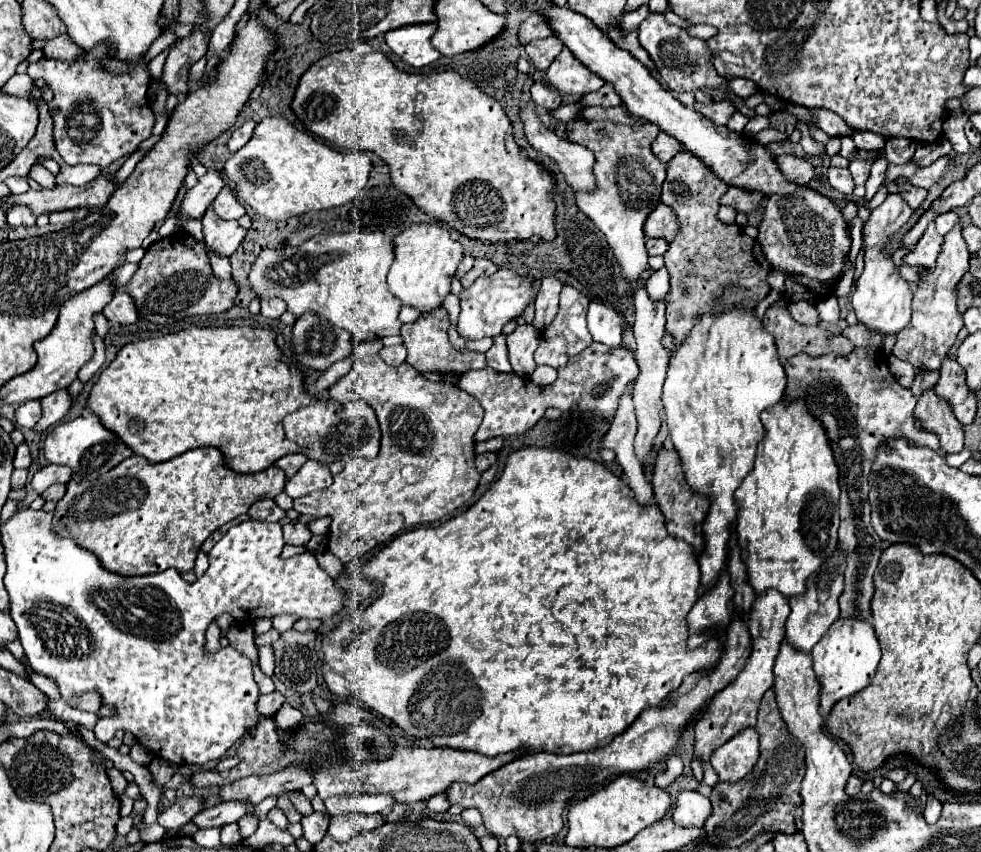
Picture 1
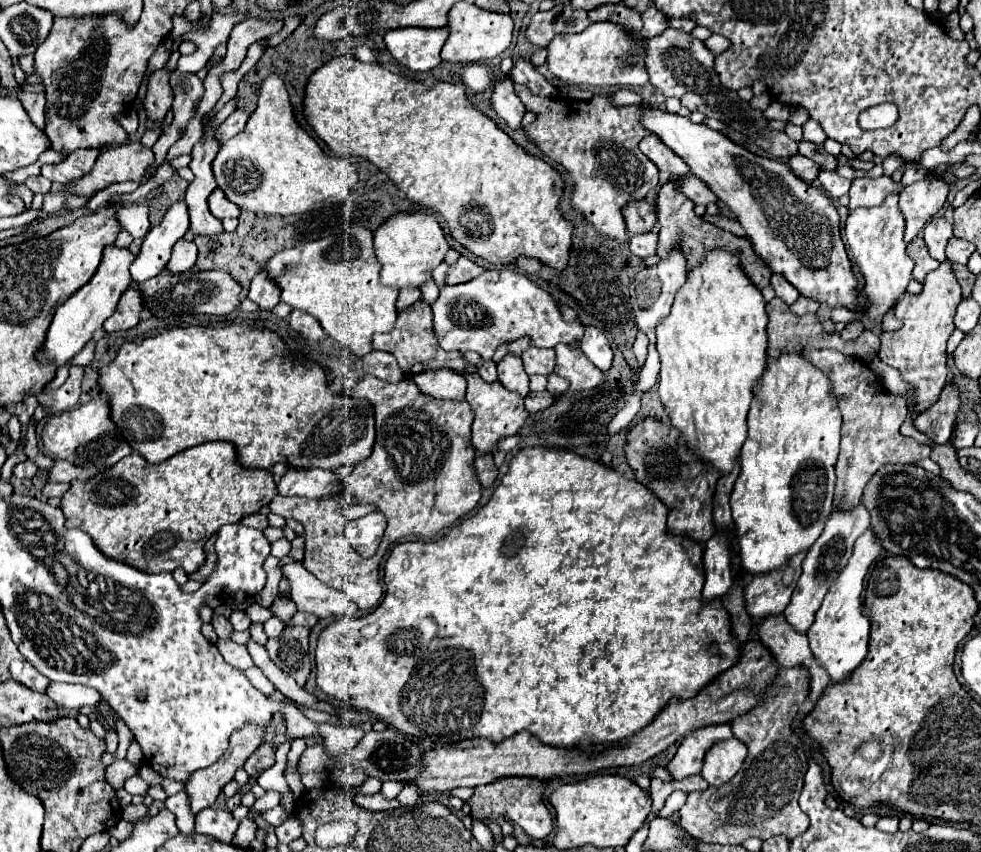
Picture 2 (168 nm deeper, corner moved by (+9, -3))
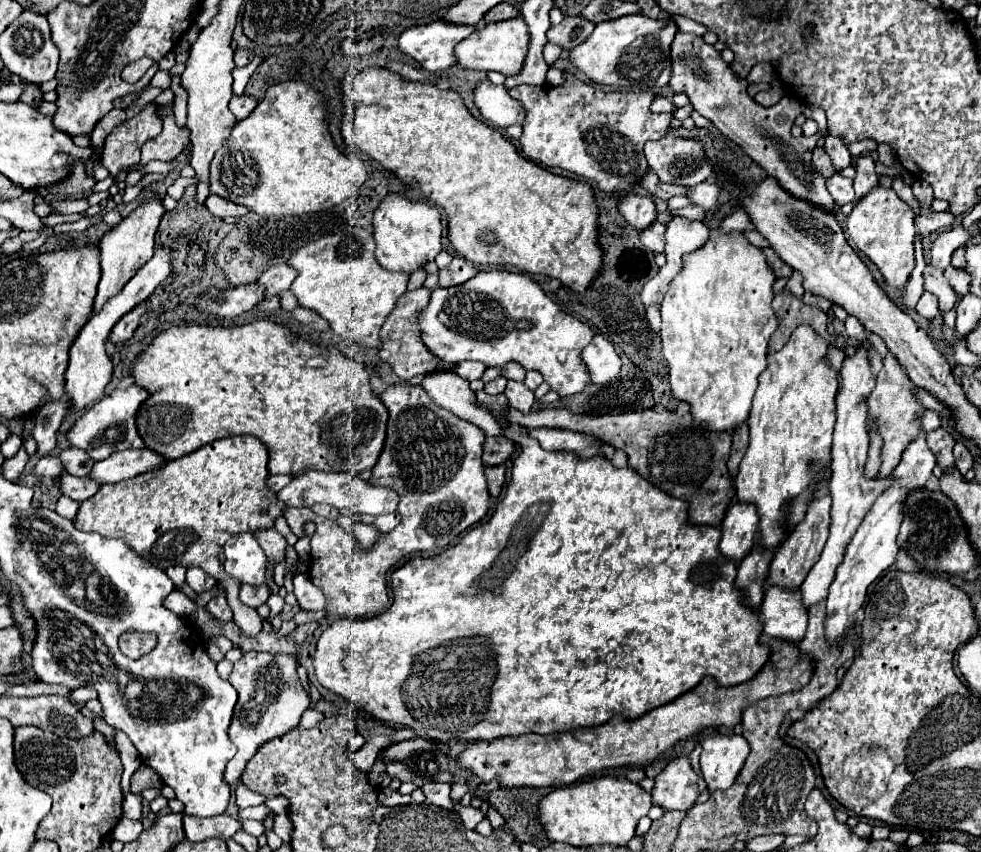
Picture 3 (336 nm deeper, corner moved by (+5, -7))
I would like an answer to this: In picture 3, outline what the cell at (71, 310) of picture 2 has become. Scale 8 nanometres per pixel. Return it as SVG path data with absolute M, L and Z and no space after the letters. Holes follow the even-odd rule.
M157 195L147 197L119 225L115 225L109 233L105 233L105 237L99 243L101 281L99 281L99 291L95 297L95 311L99 311L109 297L117 295L123 289L123 285L153 257L153 249L155 249L153 237L163 213L165 213L165 207L161 203L161 197Z

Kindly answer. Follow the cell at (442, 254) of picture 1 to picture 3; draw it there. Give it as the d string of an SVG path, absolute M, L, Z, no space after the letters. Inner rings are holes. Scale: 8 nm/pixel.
M387 195L373 213L373 233L377 243L377 261L389 271L413 273L441 251L441 215L427 203L415 203L401 195Z

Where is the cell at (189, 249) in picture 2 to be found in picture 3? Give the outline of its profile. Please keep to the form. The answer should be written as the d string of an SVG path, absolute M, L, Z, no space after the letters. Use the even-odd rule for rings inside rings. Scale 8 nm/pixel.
M141 303L137 309L129 311L127 315L123 315L123 317L119 319L119 323L113 327L113 331L111 331L111 335L109 335L109 341L111 341L113 345L125 343L127 339L133 337L135 329L139 327L139 319L141 319L143 313L145 313L145 307L147 307L147 305Z

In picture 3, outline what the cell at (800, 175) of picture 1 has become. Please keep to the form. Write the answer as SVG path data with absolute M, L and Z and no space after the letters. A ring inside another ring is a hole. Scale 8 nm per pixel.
M815 147L815 151L813 151L813 165L815 165L825 177L831 177L831 175L837 171L823 147Z

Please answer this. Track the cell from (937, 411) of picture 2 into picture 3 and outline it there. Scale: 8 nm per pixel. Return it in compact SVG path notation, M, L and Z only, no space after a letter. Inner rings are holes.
M939 427L937 431L931 431L927 443L929 443L929 449L937 457L937 465L939 465L941 471L947 471L947 469L955 467L955 459L953 459L955 441L953 441L953 437L951 437L951 433L947 429Z

